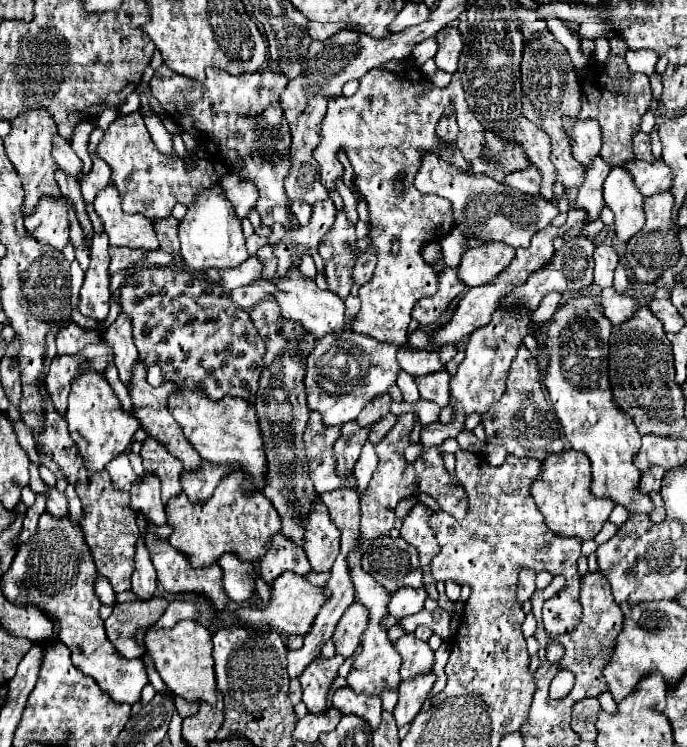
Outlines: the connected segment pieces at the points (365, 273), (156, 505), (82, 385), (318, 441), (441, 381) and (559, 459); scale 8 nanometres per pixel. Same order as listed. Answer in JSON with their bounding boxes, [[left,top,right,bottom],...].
[[353,253,377,286],[131,473,165,523],[65,367,139,471],[305,411,357,493],[415,369,451,407],[531,449,615,539]]

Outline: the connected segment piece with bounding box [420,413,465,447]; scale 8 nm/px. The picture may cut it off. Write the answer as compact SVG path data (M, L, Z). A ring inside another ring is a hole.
M457 413L455 417L457 417L457 421L453 421L449 425L435 421L429 427L423 427L420 433L420 440L423 441L423 445L430 447L449 439L449 437L457 437L457 433L464 430L465 417L463 417L463 413Z

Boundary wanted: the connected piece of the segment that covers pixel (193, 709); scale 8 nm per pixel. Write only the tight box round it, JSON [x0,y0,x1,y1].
[175,697,197,719]

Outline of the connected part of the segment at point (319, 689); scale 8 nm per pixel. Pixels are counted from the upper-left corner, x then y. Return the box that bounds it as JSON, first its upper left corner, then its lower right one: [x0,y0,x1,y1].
[299,655,345,713]

